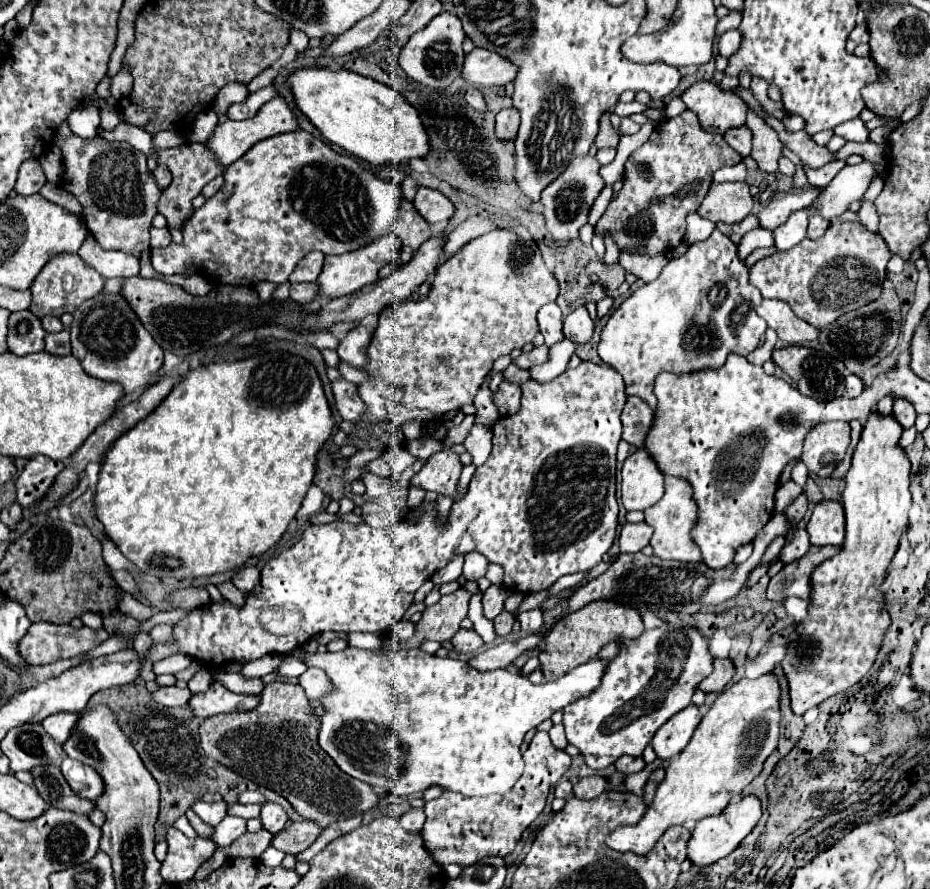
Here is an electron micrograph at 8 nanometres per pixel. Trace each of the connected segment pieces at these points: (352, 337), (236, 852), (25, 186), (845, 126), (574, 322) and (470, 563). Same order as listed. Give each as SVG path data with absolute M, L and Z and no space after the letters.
M359 325L359 327L351 329L351 331L339 341L339 345L337 345L337 355L339 355L345 363L361 369L361 367L367 363L365 349L367 349L369 341L371 341L371 331L369 331L365 325Z
M261 829L259 833L245 833L233 845L225 847L223 853L227 857L253 857L253 859L259 859L261 853L271 845L271 839L273 839L273 835L265 829Z
M29 159L21 165L19 169L19 177L15 183L15 191L17 195L33 195L39 193L39 189L45 185L45 173L39 165L37 159Z
M853 119L853 121L847 121L847 123L841 123L837 129L835 129L835 135L841 135L845 137L847 141L853 142L865 142L867 135L870 131L865 129L865 123L861 119Z
M579 307L579 309L575 309L573 313L569 313L569 315L565 317L563 333L565 333L567 339L571 339L571 341L583 345L583 343L587 343L587 341L591 339L593 327L595 327L595 323L593 323L593 319L589 317L587 309L585 309L585 307Z
M469 553L469 557L465 557L465 565L463 565L465 579L483 577L485 571L487 571L487 559L481 557L481 553Z

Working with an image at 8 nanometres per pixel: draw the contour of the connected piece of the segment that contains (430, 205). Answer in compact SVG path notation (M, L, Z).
M419 187L413 205L427 223L441 223L453 217L453 203L435 189Z

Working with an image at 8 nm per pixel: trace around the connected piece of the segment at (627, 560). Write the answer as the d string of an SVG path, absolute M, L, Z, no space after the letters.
M773 513L773 517L767 521L767 525L757 533L753 539L753 555L743 563L743 565L727 565L723 569L709 569L703 563L681 563L681 561L663 561L659 557L645 557L641 551L631 553L631 555L619 555L617 561L597 579L591 579L585 587L581 587L569 601L569 613L585 607L591 601L597 599L613 599L621 601L623 605L635 607L639 613L657 613L661 619L667 613L677 613L677 615L693 615L705 605L717 605L723 603L739 593L739 589L745 585L751 569L761 561L767 545L779 537L785 535L791 529L791 523L785 513Z

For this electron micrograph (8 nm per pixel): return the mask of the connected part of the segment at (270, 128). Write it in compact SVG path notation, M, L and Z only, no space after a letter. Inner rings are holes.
M275 97L273 101L269 101L269 103L265 103L261 109L259 109L259 113L257 113L257 117L253 117L253 119L245 119L245 121L227 121L227 123L219 123L217 125L217 129L215 129L215 133L213 133L213 137L209 139L209 143L207 143L207 147L211 149L211 151L215 151L215 155L217 155L217 159L219 159L219 163L221 165L231 165L233 161L237 161L251 145L255 145L257 141L261 141L261 139L267 139L267 137L273 137L273 135L279 135L279 133L287 133L287 131L297 131L299 129L299 123L297 123L297 117L293 115L293 111L289 109L289 105L287 105L287 101L283 99L283 97Z

